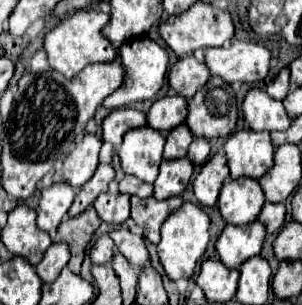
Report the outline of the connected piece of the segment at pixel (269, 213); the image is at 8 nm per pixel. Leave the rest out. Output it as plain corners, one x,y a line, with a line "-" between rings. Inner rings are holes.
265,202
259,218
257,218
269,234
281,230
283,222
285,222
285,204
271,204
271,202

